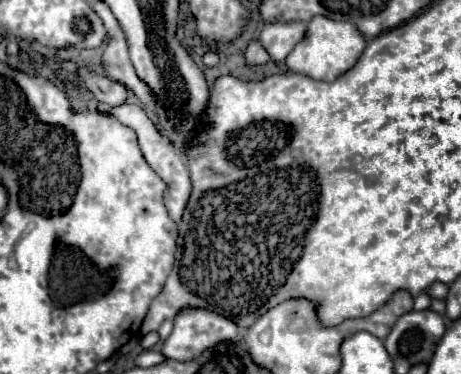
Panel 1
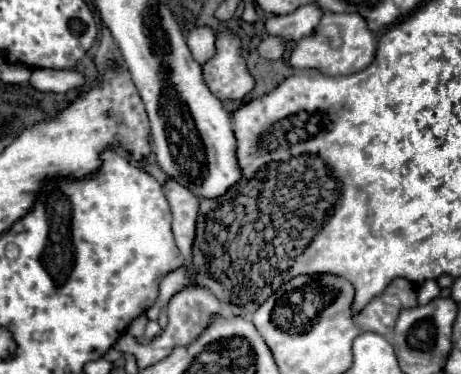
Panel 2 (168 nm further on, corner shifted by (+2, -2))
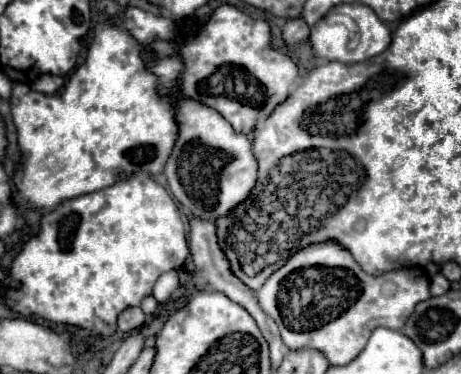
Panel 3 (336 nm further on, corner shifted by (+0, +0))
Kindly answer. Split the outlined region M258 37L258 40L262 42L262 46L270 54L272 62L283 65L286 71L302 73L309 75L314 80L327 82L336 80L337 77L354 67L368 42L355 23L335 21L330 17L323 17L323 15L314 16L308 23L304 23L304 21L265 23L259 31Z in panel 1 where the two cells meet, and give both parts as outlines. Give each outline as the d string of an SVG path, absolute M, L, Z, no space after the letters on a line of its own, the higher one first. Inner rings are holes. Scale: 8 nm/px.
M316 15L307 23L306 36L288 54L283 67L286 71L309 75L317 81L331 82L354 67L367 42L355 23Z
M304 21L265 23L259 31L260 42L266 48L272 62L284 65L286 57L296 44L306 36Z

